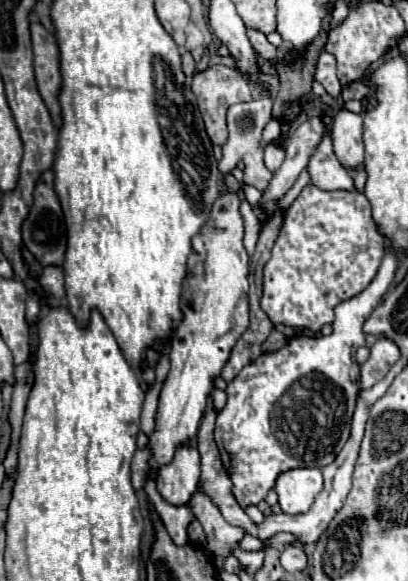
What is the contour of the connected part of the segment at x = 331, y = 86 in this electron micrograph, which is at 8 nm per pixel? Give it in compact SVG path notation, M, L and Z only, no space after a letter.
M328 52L320 54L314 78L316 78L316 82L320 82L326 88L326 92L330 96L334 96L334 98L340 96L342 86L340 86L338 78L336 78L336 58L332 54L328 54Z

